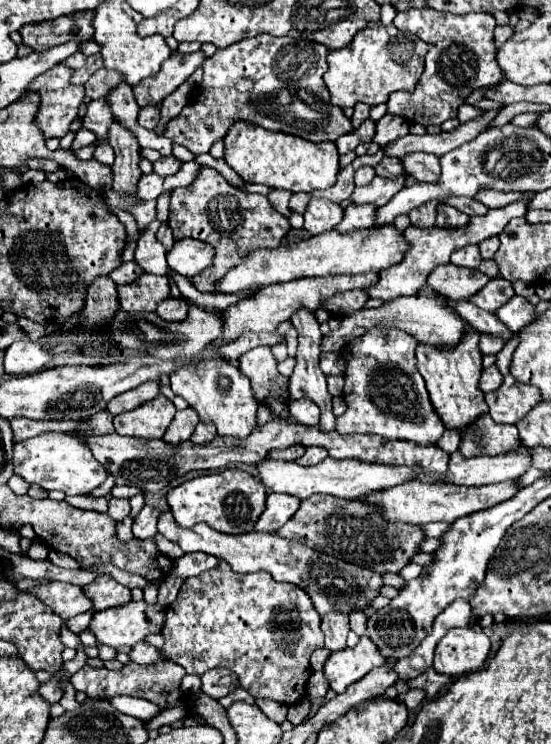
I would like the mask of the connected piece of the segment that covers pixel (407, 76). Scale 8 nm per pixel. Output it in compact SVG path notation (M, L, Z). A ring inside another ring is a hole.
M374 22L362 28L348 46L328 52L330 68L324 74L324 82L330 90L332 104L340 108L354 108L358 102L376 106L388 102L388 96L396 90L412 92L424 72L424 56L428 48L430 46L418 36L398 30L394 24L384 26Z

